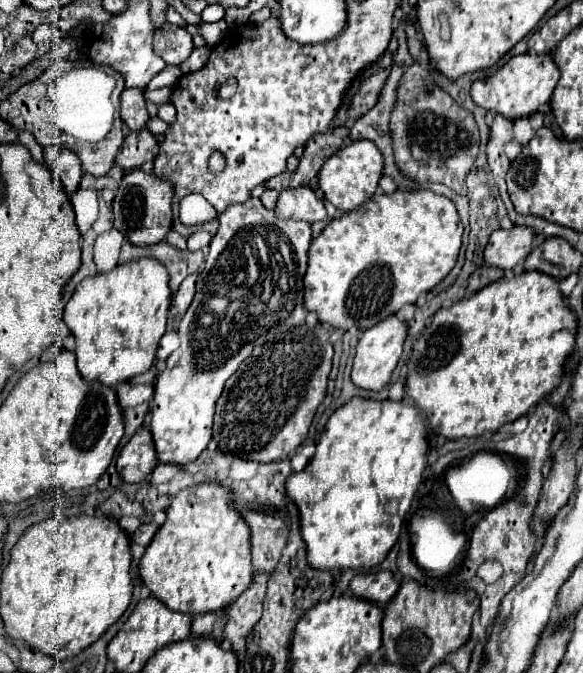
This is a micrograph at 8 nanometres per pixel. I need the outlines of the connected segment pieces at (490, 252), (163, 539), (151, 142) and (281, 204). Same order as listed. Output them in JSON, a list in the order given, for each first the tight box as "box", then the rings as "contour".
[{"box":[484,227,534,271],"contour":[[[530,227],[498,229],[490,235],[488,245],[484,249],[484,261],[490,267],[500,267],[510,271],[516,263],[524,261],[532,251],[534,231]]]},{"box":[138,483,252,615],"contour":[[[216,483],[182,489],[166,509],[166,521],[146,547],[138,571],[150,595],[186,615],[214,613],[236,601],[252,581],[250,529],[236,513],[228,487]]]},{"box":[116,129,158,173],"contour":[[[148,129],[132,131],[116,157],[116,163],[124,173],[130,173],[134,169],[140,169],[144,163],[154,161],[158,155],[158,141]]]},{"box":[274,187,326,223],"contour":[[[296,187],[282,191],[278,195],[274,213],[282,219],[300,219],[308,223],[326,219],[324,201],[316,197],[316,193],[310,187]]]}]

